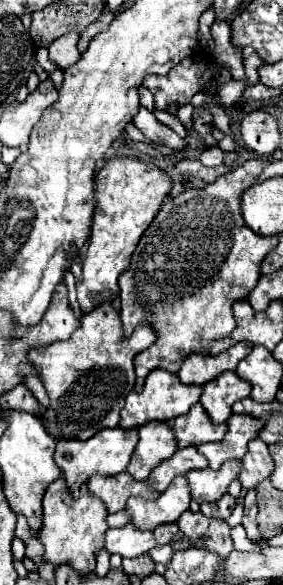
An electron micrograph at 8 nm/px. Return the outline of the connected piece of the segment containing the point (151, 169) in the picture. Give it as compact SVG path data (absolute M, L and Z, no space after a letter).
M115 156L107 160L101 172L95 176L95 212L91 224L91 236L81 250L83 278L77 280L77 300L81 312L87 314L103 302L95 298L101 292L119 294L119 276L127 270L131 254L141 238L141 234L151 224L153 216L159 212L167 192L171 190L169 176L155 164L141 162L137 158Z

